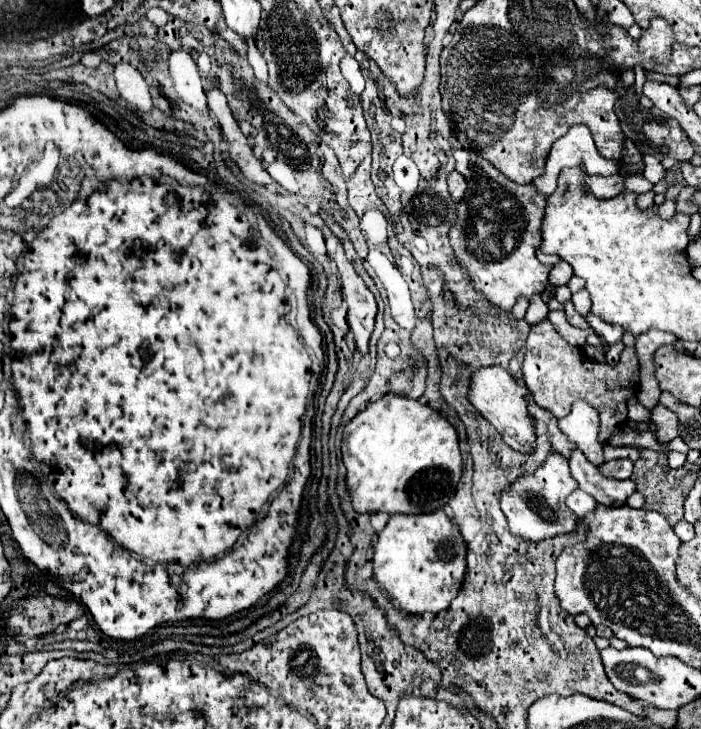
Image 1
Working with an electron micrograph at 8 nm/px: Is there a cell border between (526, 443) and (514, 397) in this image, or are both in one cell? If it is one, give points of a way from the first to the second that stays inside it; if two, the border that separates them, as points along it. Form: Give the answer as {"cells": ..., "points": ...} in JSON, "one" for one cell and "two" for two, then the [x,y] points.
{"cells":"one","points":[[522,434]]}

